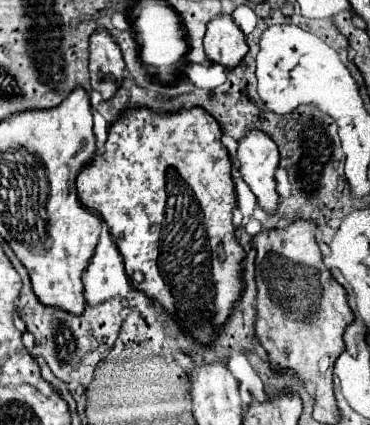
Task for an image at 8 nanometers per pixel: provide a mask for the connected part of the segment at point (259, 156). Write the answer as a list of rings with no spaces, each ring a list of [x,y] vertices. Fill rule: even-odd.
[[[248,130],[238,140],[238,162],[244,182],[250,186],[258,204],[266,212],[274,212],[278,204],[274,170],[278,166],[278,146],[262,130]]]

